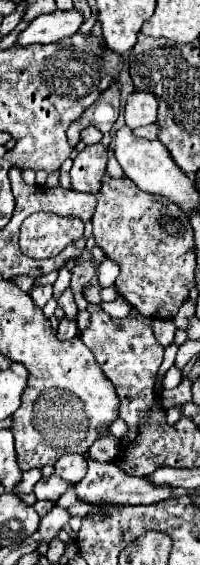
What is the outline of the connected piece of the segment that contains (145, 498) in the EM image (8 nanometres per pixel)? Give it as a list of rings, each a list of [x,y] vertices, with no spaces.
[[[86,454],[86,460],[88,460],[88,472],[86,476],[74,486],[76,488],[76,494],[84,500],[84,502],[90,502],[90,504],[98,504],[98,502],[108,502],[108,504],[156,504],[156,502],[162,502],[162,500],[168,500],[172,498],[172,488],[170,486],[154,486],[150,484],[150,480],[146,478],[134,478],[134,476],[128,476],[126,472],[122,472],[116,464],[98,464],[96,460],[90,460],[90,456]]]

